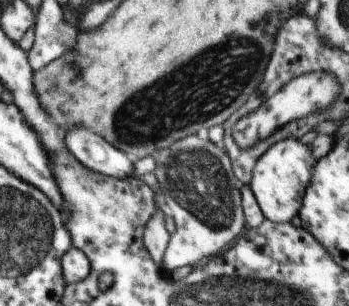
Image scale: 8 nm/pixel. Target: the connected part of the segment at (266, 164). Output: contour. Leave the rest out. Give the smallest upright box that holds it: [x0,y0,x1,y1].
[249,139,315,224]

